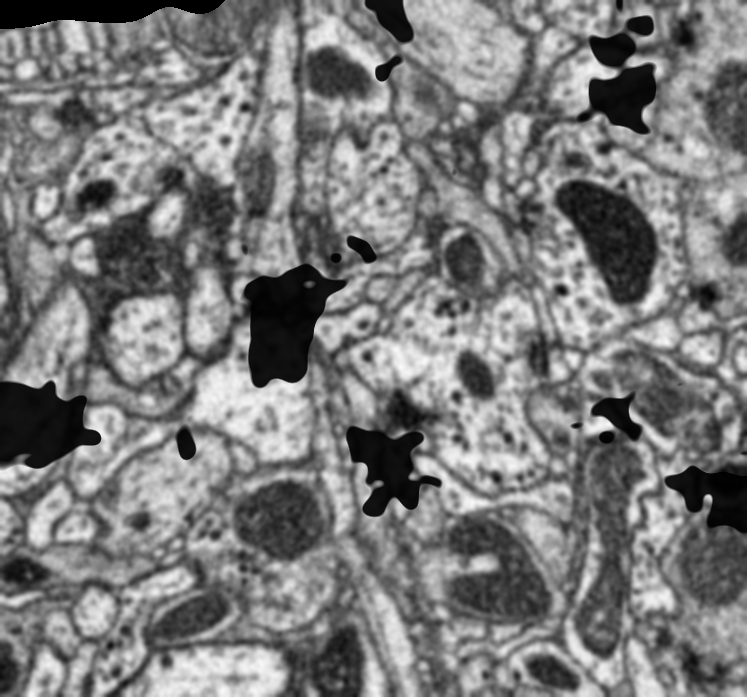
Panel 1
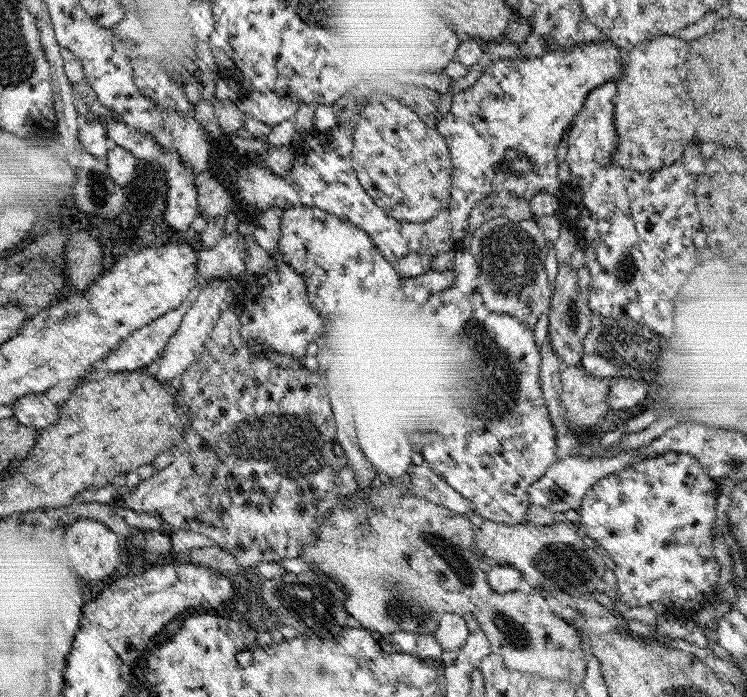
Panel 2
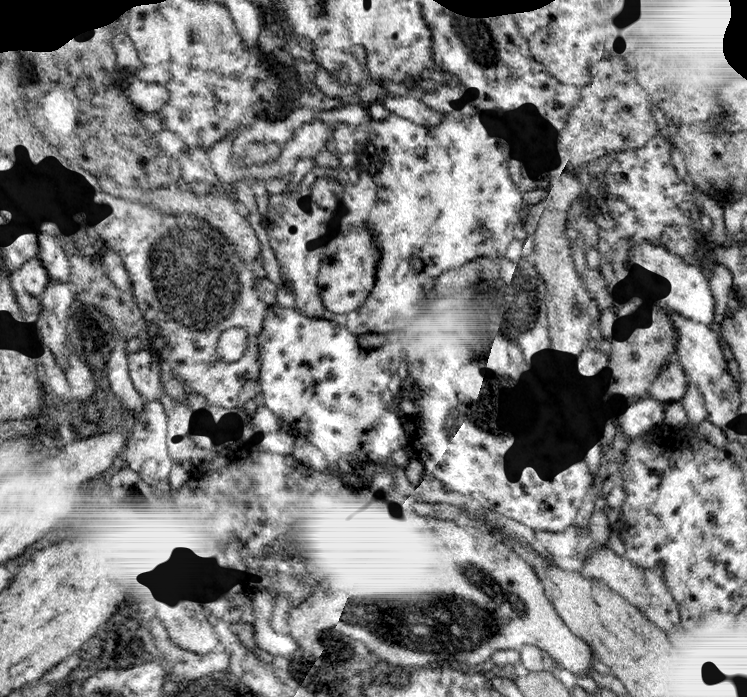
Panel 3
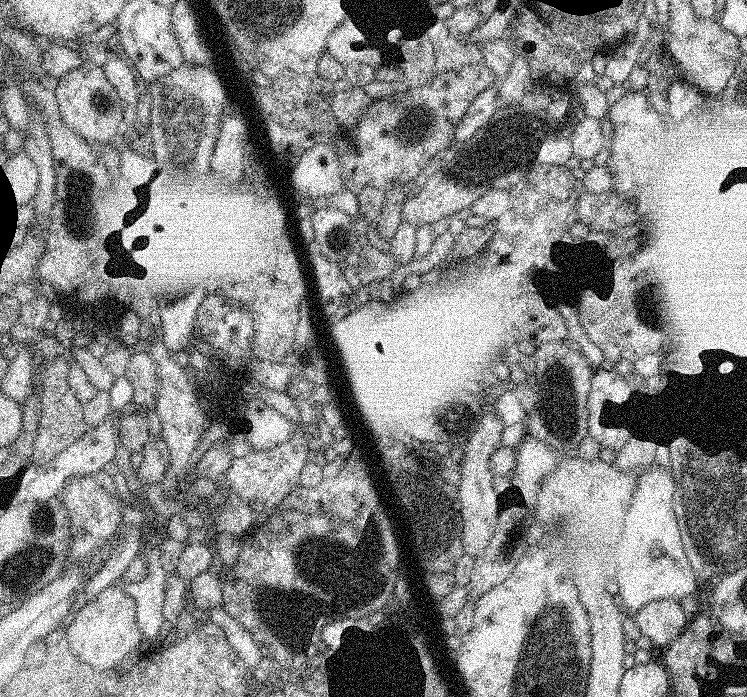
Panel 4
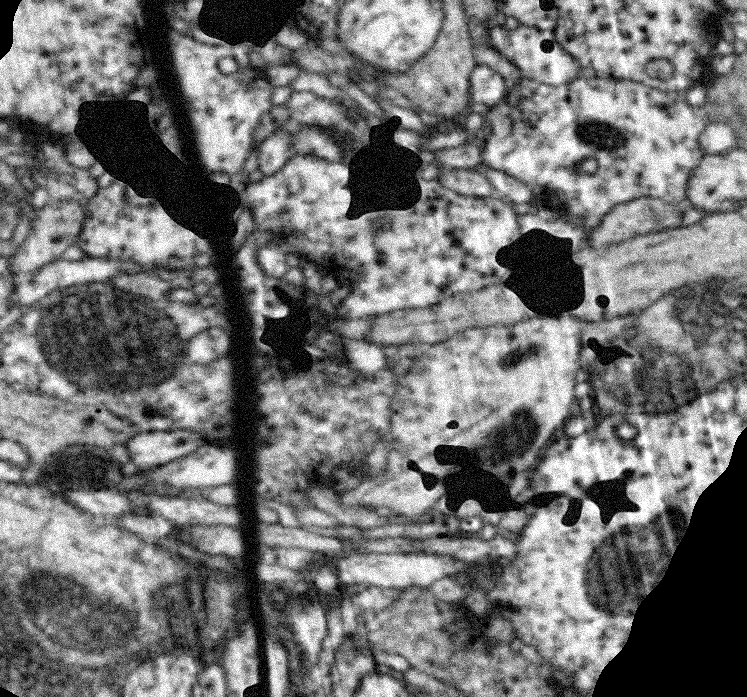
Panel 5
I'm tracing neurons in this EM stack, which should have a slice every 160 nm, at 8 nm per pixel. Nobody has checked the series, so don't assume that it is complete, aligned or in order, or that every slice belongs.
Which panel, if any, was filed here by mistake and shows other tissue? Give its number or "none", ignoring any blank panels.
4

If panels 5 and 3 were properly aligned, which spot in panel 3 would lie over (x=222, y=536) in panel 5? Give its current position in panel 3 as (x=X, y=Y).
(x=100, y=486)

